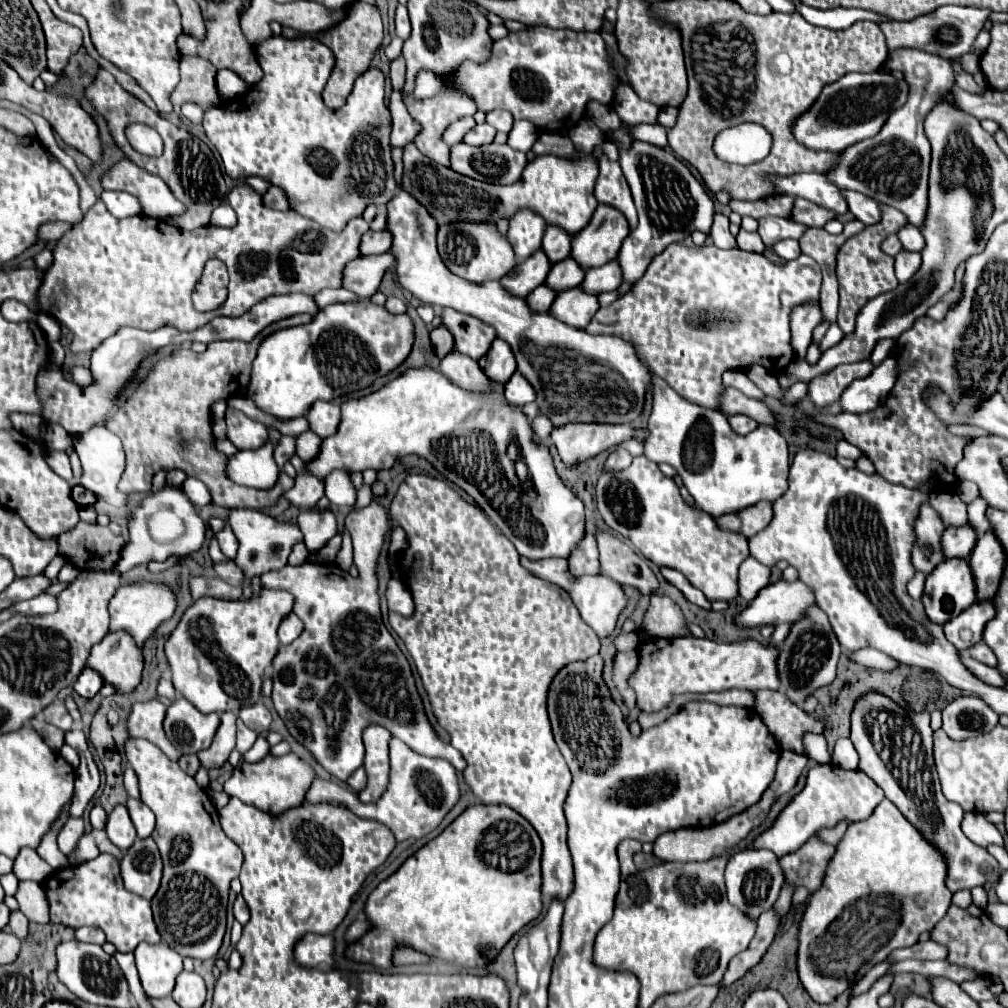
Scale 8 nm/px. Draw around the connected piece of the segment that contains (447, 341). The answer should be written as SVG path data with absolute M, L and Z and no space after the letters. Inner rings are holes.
M440 326L440 328L434 328L430 332L430 340L432 340L432 346L434 346L434 352L438 358L444 358L452 348L454 348L454 338L450 338L450 332Z

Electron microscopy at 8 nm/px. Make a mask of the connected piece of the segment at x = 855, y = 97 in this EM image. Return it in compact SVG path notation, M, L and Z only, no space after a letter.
M850 72L840 80L824 86L814 104L794 120L792 134L798 142L816 152L840 152L864 138L880 132L886 118L898 110L908 96L904 80L896 82L894 76L884 72L858 74Z

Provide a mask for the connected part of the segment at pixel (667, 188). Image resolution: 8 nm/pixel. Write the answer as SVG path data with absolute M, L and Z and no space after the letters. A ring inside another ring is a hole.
M636 140L630 150L620 150L620 166L632 190L638 210L638 226L630 232L628 240L624 240L616 260L622 270L622 282L634 284L646 272L652 258L668 244L682 242L696 230L710 234L714 202L708 190L692 176L690 168L676 158L672 148L658 148Z

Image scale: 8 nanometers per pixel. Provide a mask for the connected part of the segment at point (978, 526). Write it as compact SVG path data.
M978 498L978 502L968 504L968 524L974 528L976 536L982 536L984 528L988 528L988 522L986 522L986 516L984 516L986 506L988 504L982 502L982 498Z

